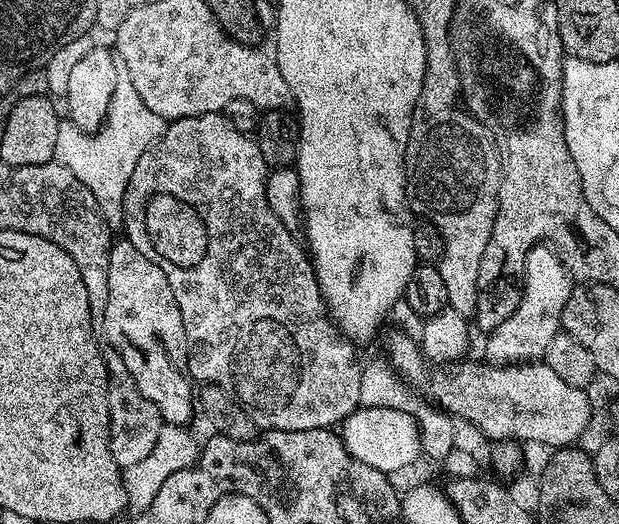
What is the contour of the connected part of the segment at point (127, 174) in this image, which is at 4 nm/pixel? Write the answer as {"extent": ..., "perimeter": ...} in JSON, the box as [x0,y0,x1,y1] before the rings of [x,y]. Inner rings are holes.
{"extent":[54,78,166,226],"perimeter":[[[121,78],[114,90],[108,119],[97,132],[83,132],[72,120],[61,119],[54,158],[57,163],[64,164],[70,174],[90,190],[90,194],[94,194],[109,225],[120,226],[124,223],[124,195],[134,174],[134,166],[138,166],[138,158],[142,158],[142,154],[159,140],[165,127],[166,121],[142,102],[131,82]]]}

